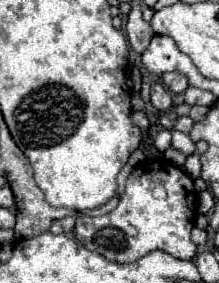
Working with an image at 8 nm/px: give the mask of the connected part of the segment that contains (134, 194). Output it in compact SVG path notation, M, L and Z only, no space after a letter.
M144 161L126 181L126 191L114 211L100 217L76 217L74 237L110 261L132 263L142 255L162 249L176 259L194 259L198 247L190 239L196 219L196 191L192 179L170 161Z

